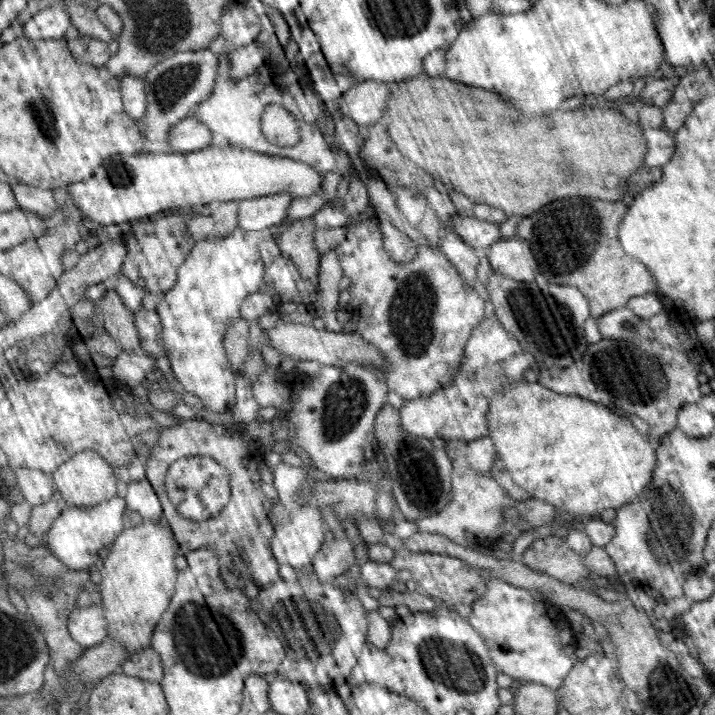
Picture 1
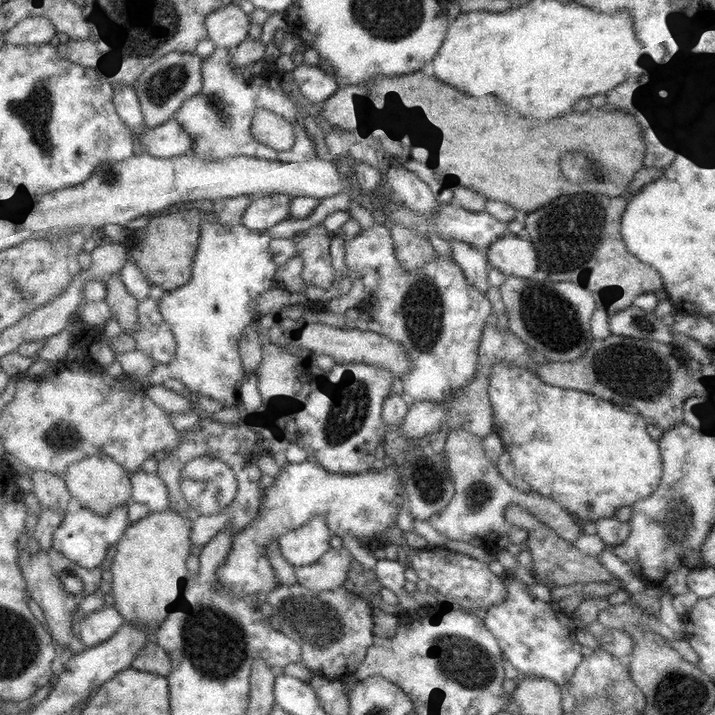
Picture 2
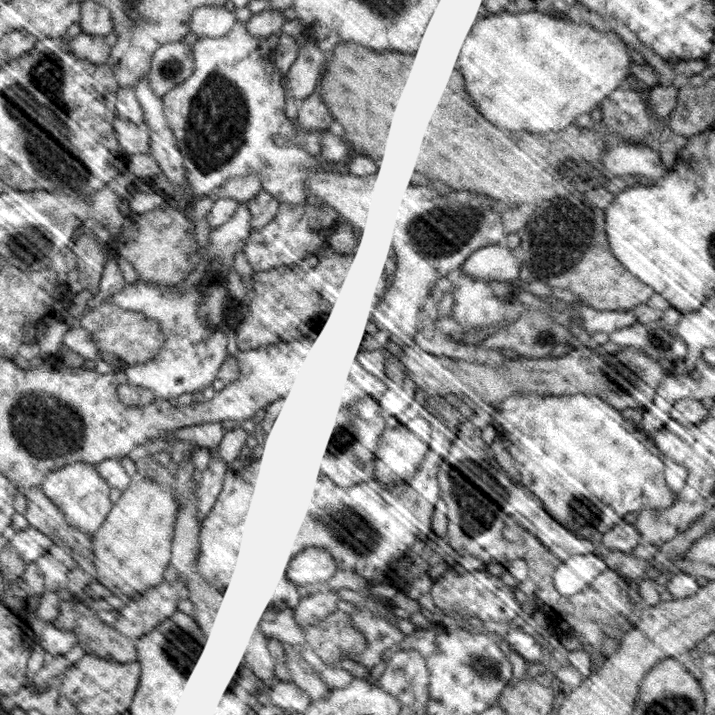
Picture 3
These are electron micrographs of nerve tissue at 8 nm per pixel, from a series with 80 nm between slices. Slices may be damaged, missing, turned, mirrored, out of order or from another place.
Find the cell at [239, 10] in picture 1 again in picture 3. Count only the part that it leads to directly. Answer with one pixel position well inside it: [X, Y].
[213, 22]

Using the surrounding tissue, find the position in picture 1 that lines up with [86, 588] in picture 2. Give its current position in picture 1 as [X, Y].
[77, 591]

